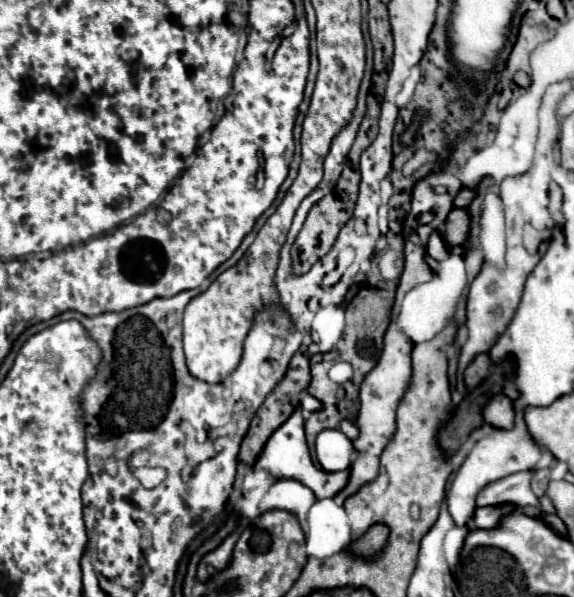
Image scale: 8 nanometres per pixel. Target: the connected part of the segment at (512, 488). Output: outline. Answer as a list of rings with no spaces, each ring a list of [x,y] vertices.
[[[533,469],[513,473],[505,479],[489,483],[477,497],[477,507],[485,505],[501,505],[501,503],[515,503],[517,507],[525,505],[539,505],[537,497],[531,491],[531,477]]]

